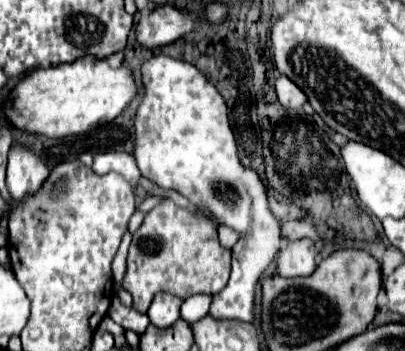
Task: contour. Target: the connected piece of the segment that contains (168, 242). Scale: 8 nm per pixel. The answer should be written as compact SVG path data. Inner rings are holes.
M172 199L158 203L134 233L128 251L128 271L124 289L134 299L134 309L146 313L156 293L170 293L186 299L196 293L220 293L230 275L230 249L218 241L218 223L204 213L192 213L178 207Z

